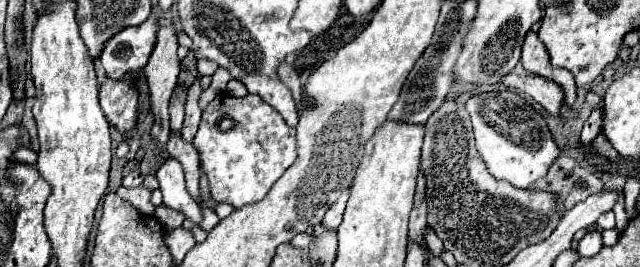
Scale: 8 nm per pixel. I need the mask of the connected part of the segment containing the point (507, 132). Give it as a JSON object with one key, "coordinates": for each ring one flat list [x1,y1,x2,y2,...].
{"coordinates":[[487,92,477,94,465,104,475,132,477,152,483,158,487,170,501,180,507,180,515,188,529,188,537,178,545,176,553,160,559,156,545,118,533,110,533,106,515,92]]}

